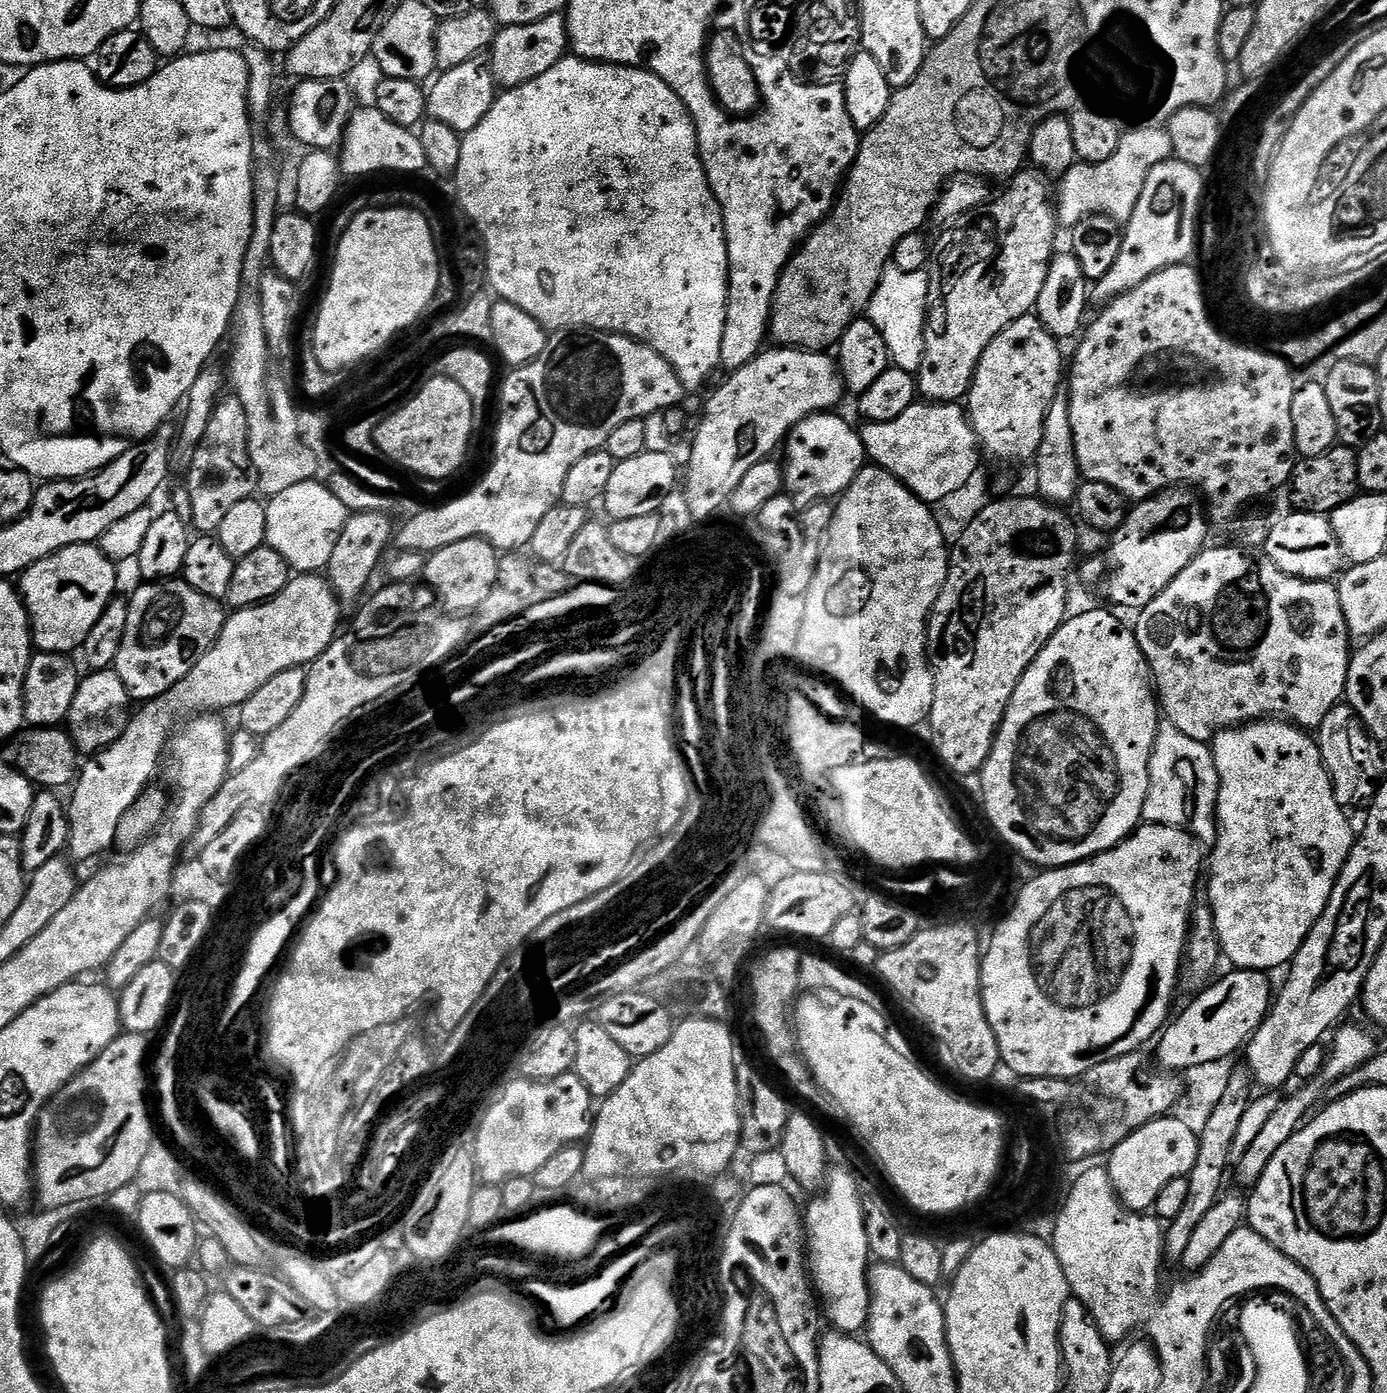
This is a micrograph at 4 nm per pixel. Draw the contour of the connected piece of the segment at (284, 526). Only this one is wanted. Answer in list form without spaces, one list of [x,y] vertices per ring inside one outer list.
[[[319,479],[298,482],[298,486],[289,486],[267,501],[264,543],[286,558],[293,573],[320,574],[328,567],[338,534],[342,534],[349,515],[348,508],[330,494],[327,483]]]

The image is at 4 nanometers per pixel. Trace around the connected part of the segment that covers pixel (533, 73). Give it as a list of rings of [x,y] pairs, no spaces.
[[[560,14],[547,16],[526,26],[501,27],[492,39],[490,49],[492,77],[501,89],[517,88],[538,78],[538,74],[546,74],[550,66],[564,59],[569,48],[566,20]]]

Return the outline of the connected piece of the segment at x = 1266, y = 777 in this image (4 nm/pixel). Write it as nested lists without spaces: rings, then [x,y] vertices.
[[[1280,718],[1253,720],[1235,728],[1228,728],[1224,732],[1219,732],[1210,741],[1210,747],[1214,762],[1219,768],[1220,794],[1216,803],[1217,837],[1214,841],[1216,849],[1212,852],[1212,873],[1209,876],[1207,873],[1206,884],[1208,880],[1208,898],[1210,900],[1208,902],[1214,914],[1216,936],[1220,940],[1220,951],[1223,959],[1227,963],[1229,960],[1232,963],[1229,965],[1236,970],[1267,973],[1268,968],[1282,967],[1281,969],[1283,969],[1285,966],[1291,965],[1292,959],[1296,957],[1302,946],[1302,942],[1306,942],[1310,930],[1326,910],[1336,880],[1339,878],[1344,864],[1348,861],[1348,856],[1352,853],[1354,831],[1352,832],[1352,824],[1348,821],[1347,814],[1349,813],[1335,798],[1331,776],[1324,765],[1317,741],[1305,729],[1298,728],[1291,722],[1285,722]]]

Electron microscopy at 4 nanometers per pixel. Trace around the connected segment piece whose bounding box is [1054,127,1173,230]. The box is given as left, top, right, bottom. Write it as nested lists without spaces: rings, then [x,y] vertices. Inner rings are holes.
[[[1132,128],[1123,133],[1118,150],[1106,158],[1106,162],[1085,164],[1077,162],[1065,172],[1060,184],[1060,197],[1055,197],[1056,219],[1065,229],[1071,230],[1082,218],[1108,215],[1115,220],[1127,222],[1138,206],[1142,186],[1154,166],[1173,159],[1173,142],[1170,134],[1160,128]]]

